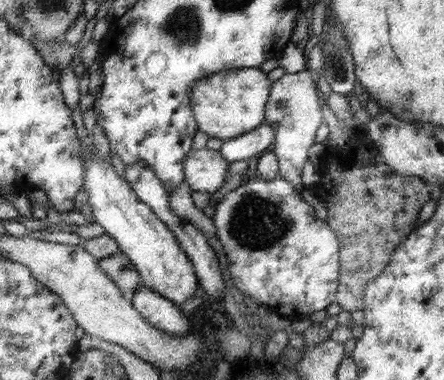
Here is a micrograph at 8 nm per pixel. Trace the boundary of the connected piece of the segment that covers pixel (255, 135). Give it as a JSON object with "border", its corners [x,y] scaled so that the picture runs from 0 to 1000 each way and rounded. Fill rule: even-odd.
{"border":[[[592,324],[559,350],[502,371],[491,397],[518,429],[534,426],[534,421],[561,421],[561,416],[581,411],[579,405],[588,405],[588,400],[597,403],[604,389],[610,389],[617,376],[617,353],[617,332]]]}

